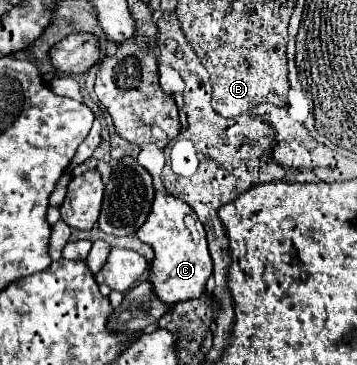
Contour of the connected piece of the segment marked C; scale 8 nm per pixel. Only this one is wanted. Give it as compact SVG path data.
M166 191L156 193L152 211L146 223L138 229L138 239L148 243L156 253L148 271L148 281L152 285L152 293L162 303L176 305L178 301L196 299L204 293L206 281L212 275L212 259L208 253L204 227L188 203Z

